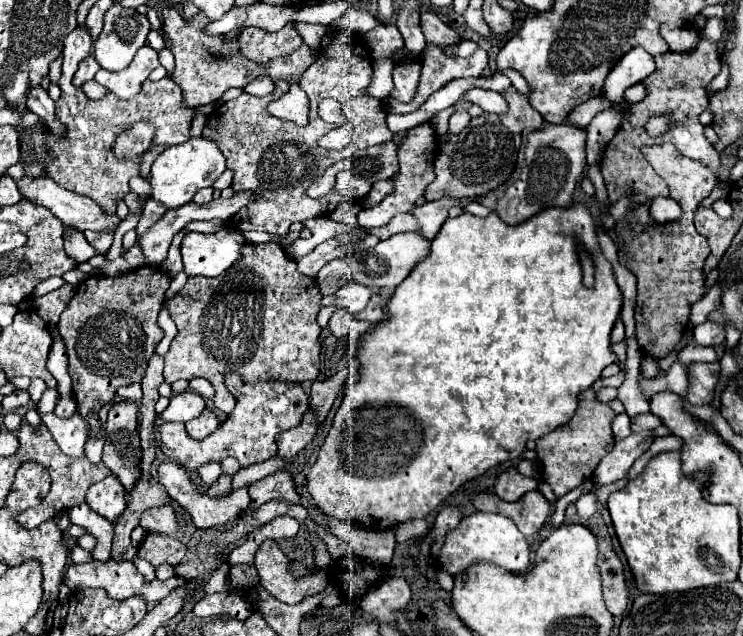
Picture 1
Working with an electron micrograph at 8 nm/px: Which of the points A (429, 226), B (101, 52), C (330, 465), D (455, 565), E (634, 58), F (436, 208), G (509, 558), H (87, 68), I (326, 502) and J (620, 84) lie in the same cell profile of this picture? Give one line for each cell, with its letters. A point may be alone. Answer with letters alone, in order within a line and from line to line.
A F
B
C I
D G
E J
H

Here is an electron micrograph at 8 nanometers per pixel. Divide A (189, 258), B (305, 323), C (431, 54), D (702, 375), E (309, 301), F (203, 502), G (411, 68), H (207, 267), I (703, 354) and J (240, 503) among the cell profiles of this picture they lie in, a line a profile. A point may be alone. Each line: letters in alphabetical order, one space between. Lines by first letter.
A H
B E
C
D
F J
G
I

